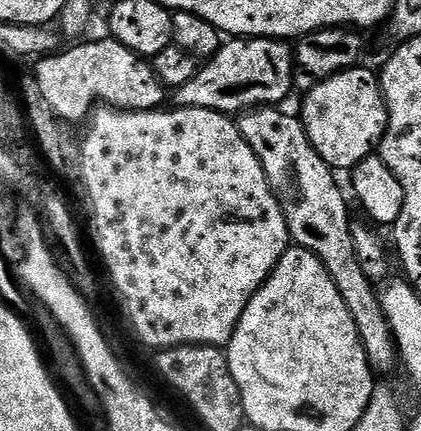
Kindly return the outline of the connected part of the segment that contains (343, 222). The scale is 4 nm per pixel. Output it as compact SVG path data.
M270 106L268 108L255 108L240 117L239 127L243 138L255 150L263 170L267 174L267 182L271 186L273 196L279 202L283 210L283 218L289 227L290 241L296 247L305 248L311 254L318 256L327 270L331 274L331 282L335 282L335 290L343 294L343 302L347 302L347 310L351 310L351 318L359 330L361 345L365 351L366 358L369 359L369 367L374 373L398 371L399 357L397 354L397 343L393 337L391 326L387 322L387 314L383 314L383 306L378 289L363 274L362 267L355 254L355 242L352 241L353 224L349 220L349 204L345 201L345 196L341 193L341 188L337 185L334 169L330 168L327 162L311 146L307 138L307 130L301 125L300 119L296 115L288 116L281 112L280 107Z

